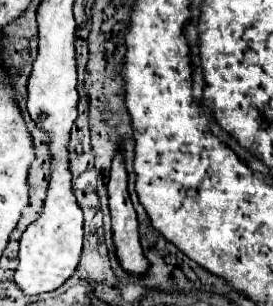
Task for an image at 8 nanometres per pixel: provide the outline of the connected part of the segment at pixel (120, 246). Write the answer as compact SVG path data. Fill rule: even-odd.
M117 149L111 163L109 183L107 183L109 209L113 219L113 237L115 237L117 257L123 269L127 269L133 275L141 275L147 269L147 259L139 243L137 217L127 193L127 179L129 175L125 169L125 155L123 155L123 149Z

